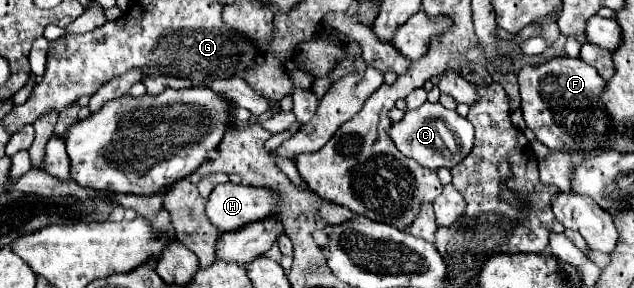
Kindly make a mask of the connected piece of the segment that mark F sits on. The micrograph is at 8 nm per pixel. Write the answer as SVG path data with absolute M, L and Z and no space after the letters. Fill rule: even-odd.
M559 56L537 66L523 66L517 80L525 124L547 148L591 152L609 134L611 122L599 100L605 80L581 58Z

